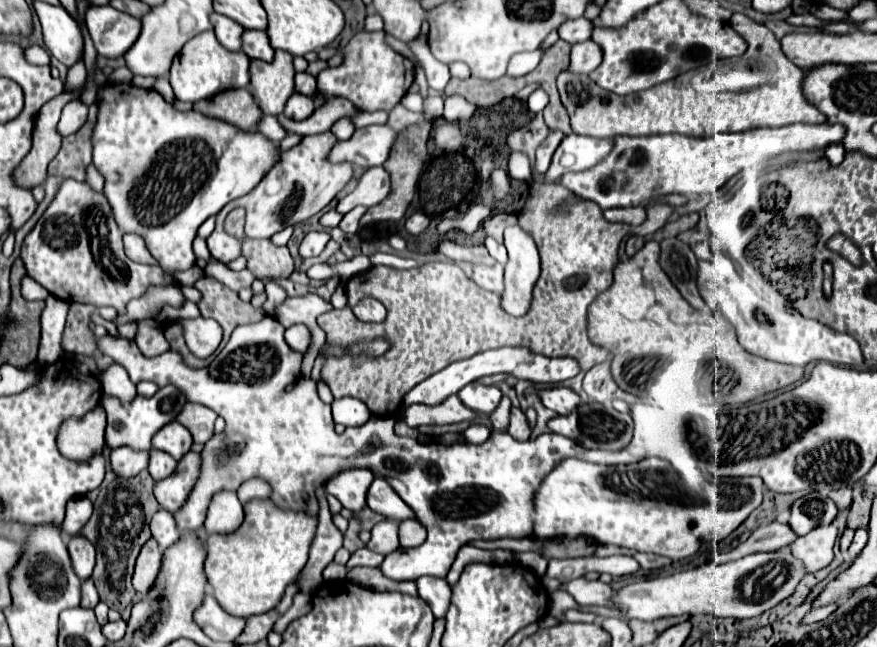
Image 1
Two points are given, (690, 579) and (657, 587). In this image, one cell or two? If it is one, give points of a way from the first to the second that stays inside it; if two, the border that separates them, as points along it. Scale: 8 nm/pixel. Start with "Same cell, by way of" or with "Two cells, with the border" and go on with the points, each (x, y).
Same cell, by way of (675, 591)

